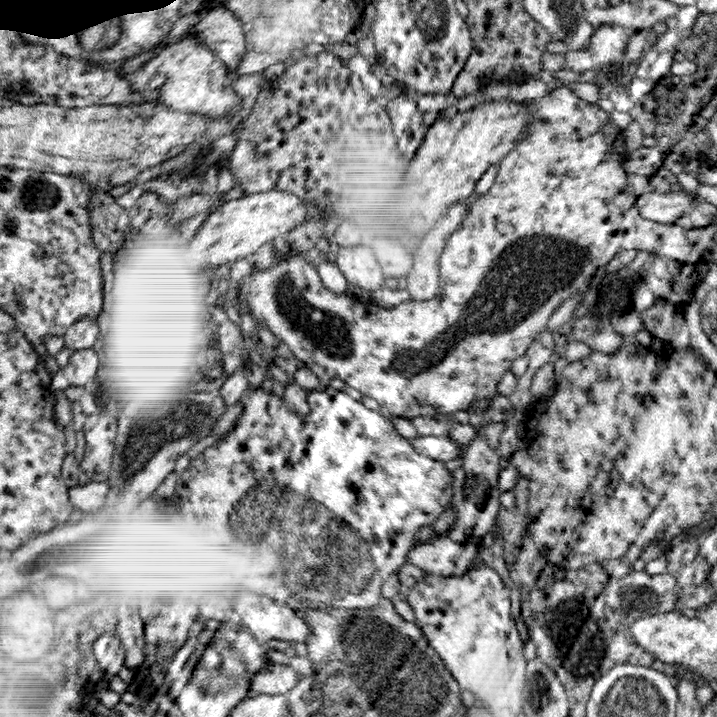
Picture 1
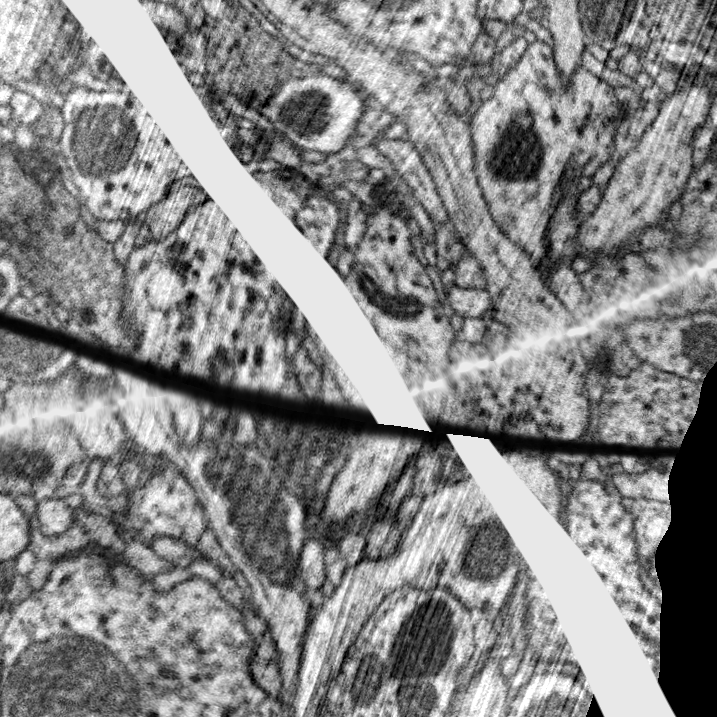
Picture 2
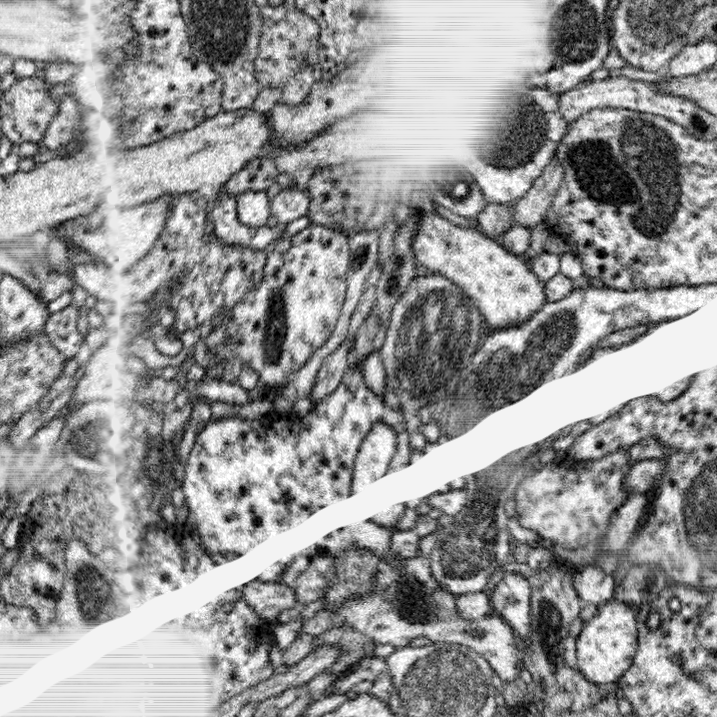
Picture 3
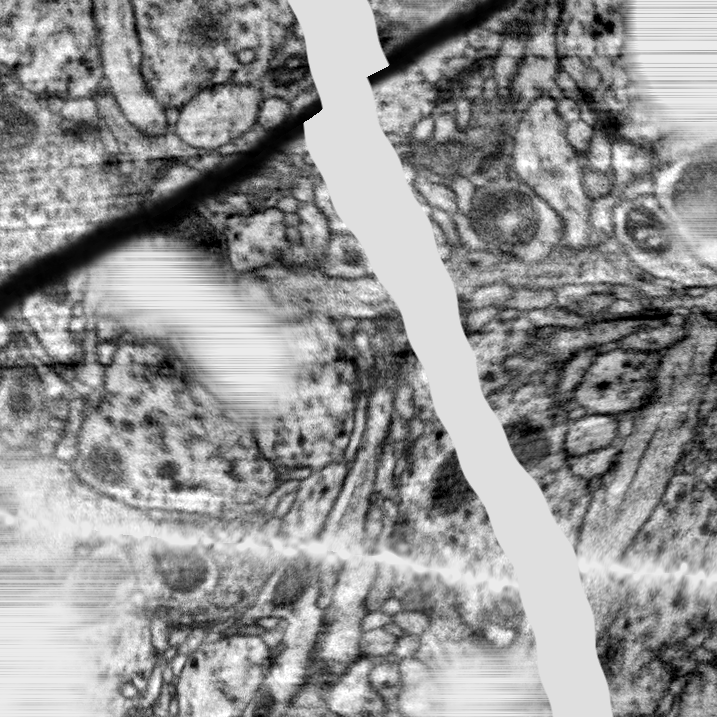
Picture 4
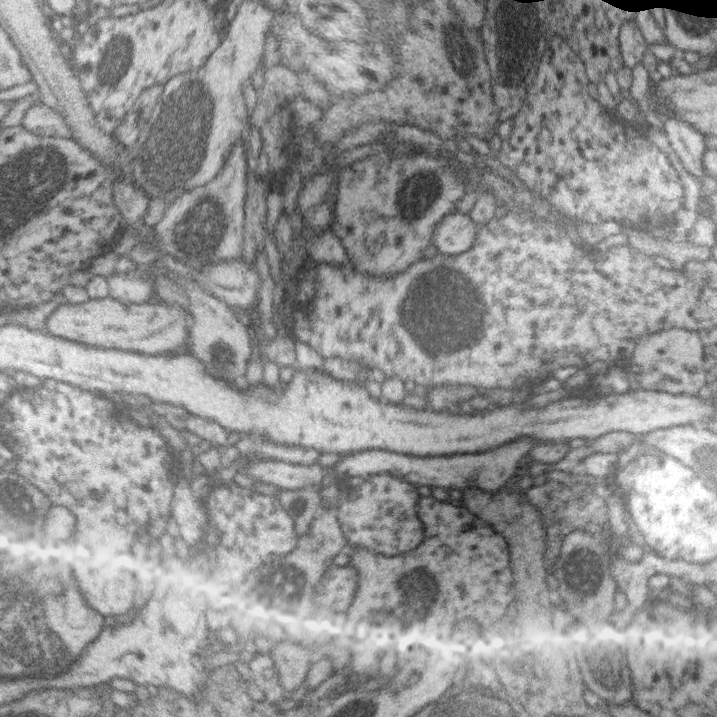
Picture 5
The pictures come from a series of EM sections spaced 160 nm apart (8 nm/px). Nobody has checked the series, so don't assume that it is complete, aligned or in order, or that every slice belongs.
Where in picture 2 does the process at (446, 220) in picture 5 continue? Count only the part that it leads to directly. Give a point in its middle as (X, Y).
(473, 302)

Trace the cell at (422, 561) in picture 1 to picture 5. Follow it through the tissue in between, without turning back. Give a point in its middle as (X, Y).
(339, 586)

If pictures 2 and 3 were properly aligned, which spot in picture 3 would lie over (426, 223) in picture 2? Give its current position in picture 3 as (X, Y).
(197, 309)

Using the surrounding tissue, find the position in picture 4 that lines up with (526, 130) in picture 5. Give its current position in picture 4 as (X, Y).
(692, 517)

